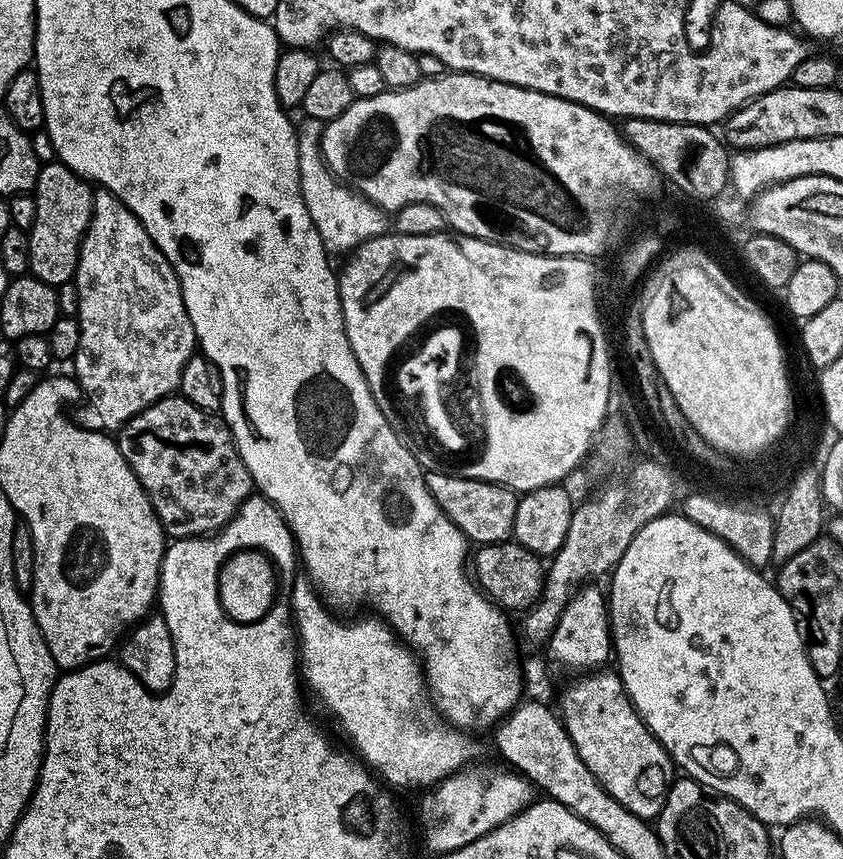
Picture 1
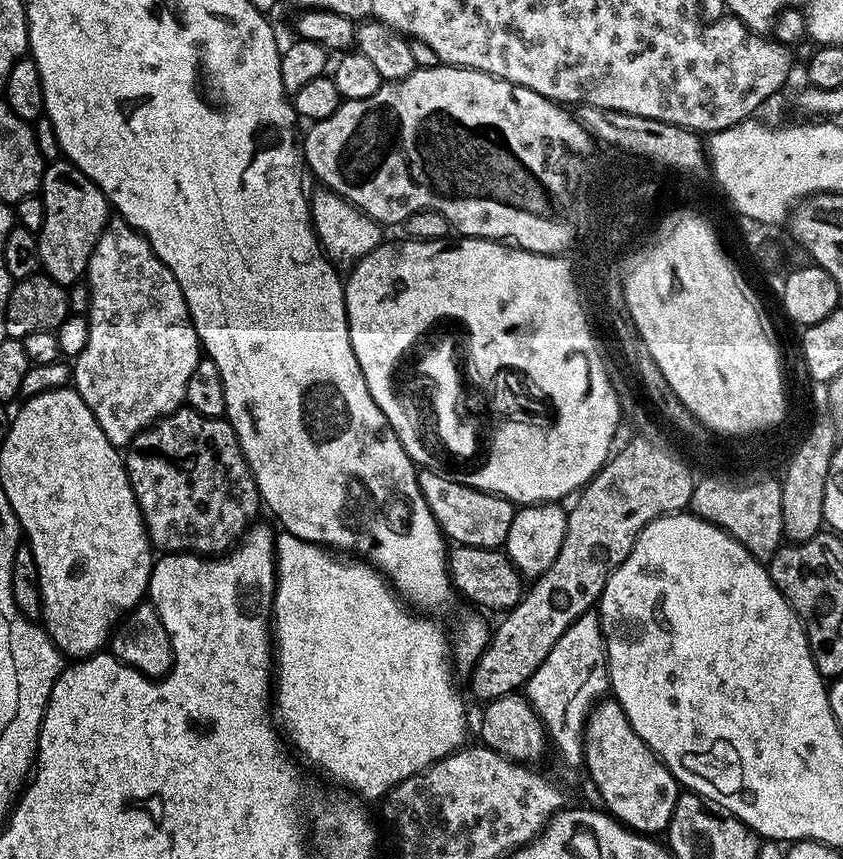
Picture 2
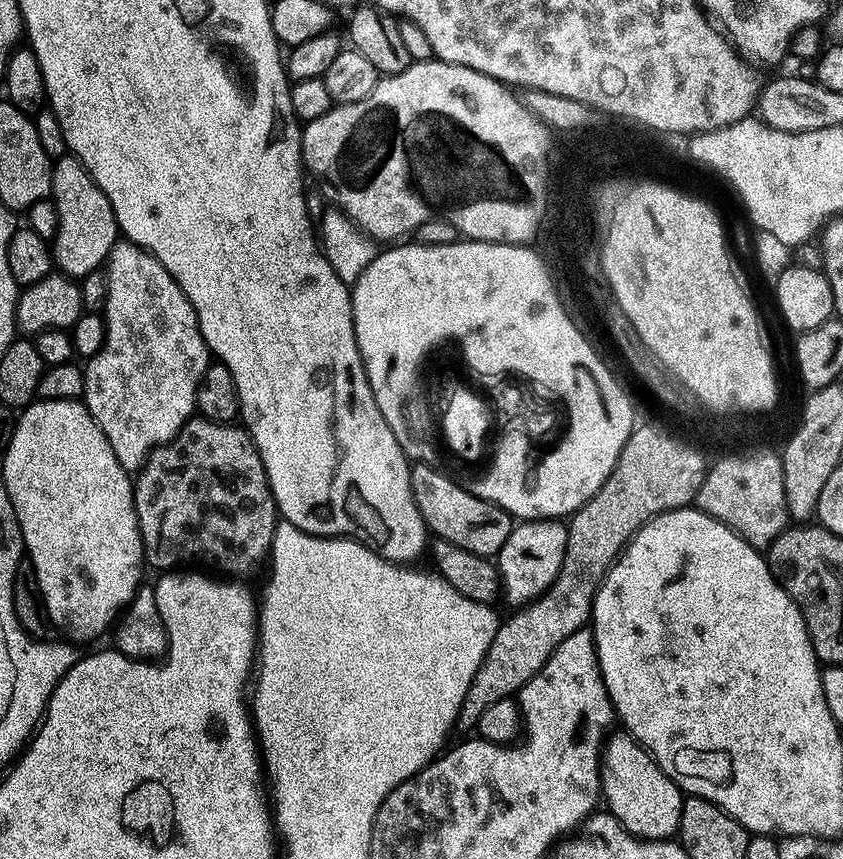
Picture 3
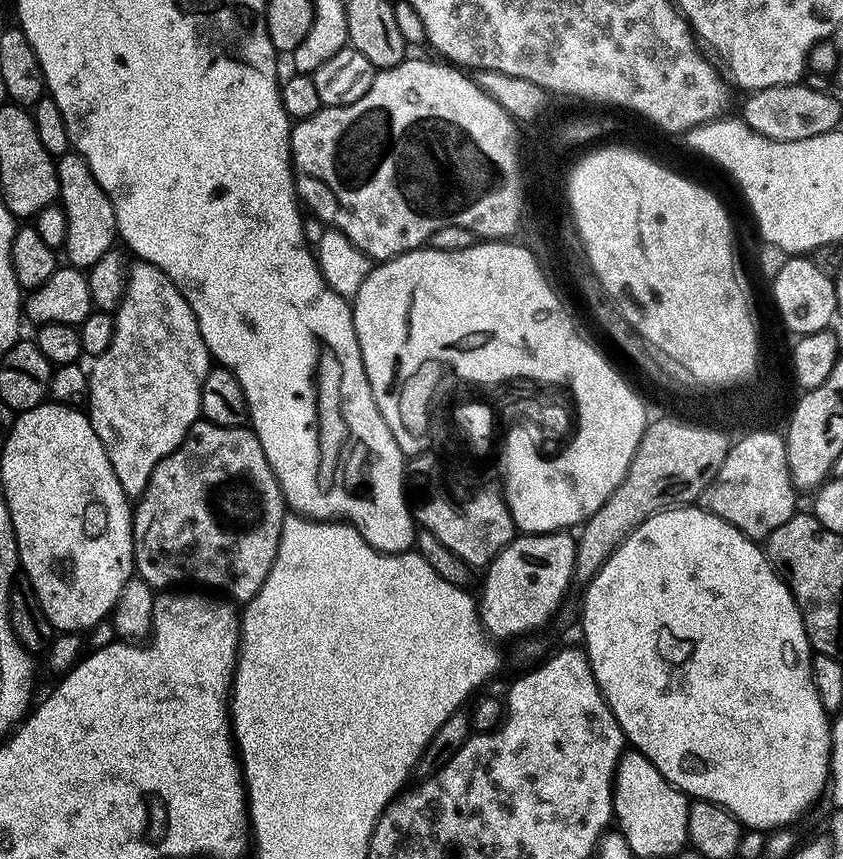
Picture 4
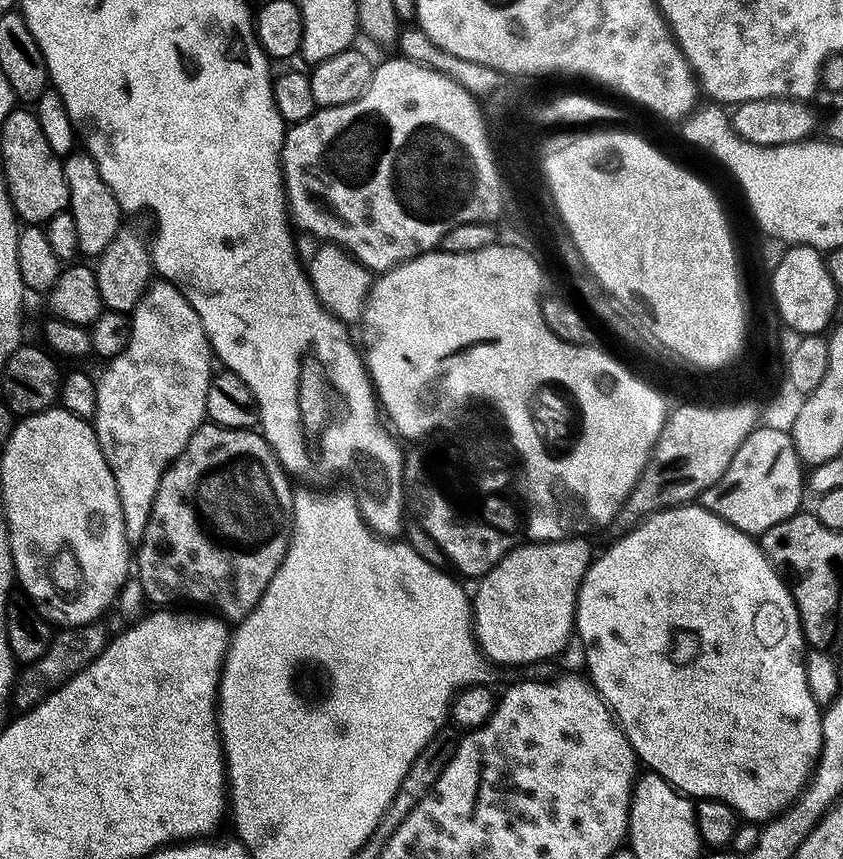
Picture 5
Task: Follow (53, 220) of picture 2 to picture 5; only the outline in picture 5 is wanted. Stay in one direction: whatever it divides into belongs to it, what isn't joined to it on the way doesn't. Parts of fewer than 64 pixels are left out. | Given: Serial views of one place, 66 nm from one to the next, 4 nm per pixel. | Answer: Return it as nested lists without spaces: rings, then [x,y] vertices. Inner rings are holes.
[[[73,151],[71,156],[63,157],[63,161],[68,183],[68,208],[74,218],[74,226],[78,226],[78,246],[85,257],[98,258],[122,226],[120,203],[114,198],[110,186],[106,186],[102,174],[98,174],[98,166],[88,152]]]

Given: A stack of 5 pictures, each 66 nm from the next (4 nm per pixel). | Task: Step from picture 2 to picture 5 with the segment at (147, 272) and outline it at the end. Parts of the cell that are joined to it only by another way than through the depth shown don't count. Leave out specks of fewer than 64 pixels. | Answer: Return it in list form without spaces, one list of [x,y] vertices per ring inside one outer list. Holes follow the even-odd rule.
[[[160,278],[149,284],[144,296],[130,313],[128,341],[117,356],[111,357],[101,370],[96,382],[96,413],[90,421],[96,441],[114,474],[118,486],[118,502],[122,502],[122,520],[126,526],[129,545],[139,545],[146,534],[150,514],[154,506],[154,494],[158,494],[158,482],[162,474],[182,454],[186,442],[206,420],[206,394],[214,375],[214,353],[208,345],[208,335],[202,326],[202,318],[186,302],[183,294]]]

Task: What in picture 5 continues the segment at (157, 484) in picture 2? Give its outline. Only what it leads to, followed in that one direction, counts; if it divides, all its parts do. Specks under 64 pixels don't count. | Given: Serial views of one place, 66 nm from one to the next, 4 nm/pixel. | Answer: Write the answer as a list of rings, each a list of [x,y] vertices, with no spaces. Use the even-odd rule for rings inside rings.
[[[205,422],[194,430],[190,442],[178,454],[178,458],[162,474],[162,482],[158,482],[158,494],[154,494],[154,506],[150,514],[150,522],[146,526],[146,534],[141,538],[134,552],[134,568],[138,573],[140,584],[144,588],[144,595],[156,606],[172,606],[175,600],[185,600],[185,605],[209,604],[209,609],[215,610],[225,621],[239,622],[245,620],[258,606],[266,586],[274,578],[278,566],[282,566],[282,558],[286,558],[286,550],[292,541],[292,497],[294,495],[293,481],[284,467],[278,462],[274,450],[266,443],[263,435],[252,428],[223,428],[211,422]]]

